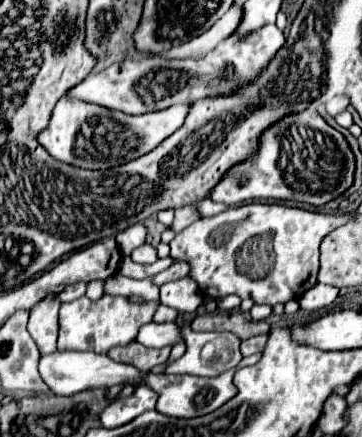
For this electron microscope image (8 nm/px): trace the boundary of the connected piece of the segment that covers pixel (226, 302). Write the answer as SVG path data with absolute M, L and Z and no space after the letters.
M229 295L227 297L222 297L216 299L217 305L220 309L225 310L225 311L230 311L233 309L239 308L242 300L240 297L236 295Z

